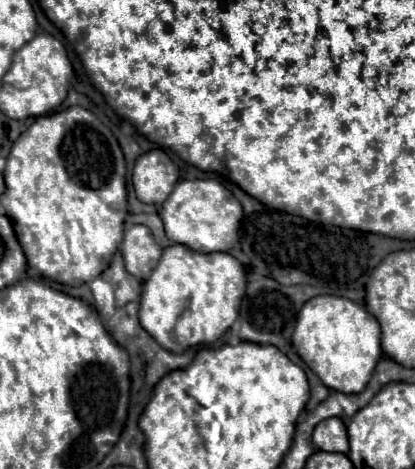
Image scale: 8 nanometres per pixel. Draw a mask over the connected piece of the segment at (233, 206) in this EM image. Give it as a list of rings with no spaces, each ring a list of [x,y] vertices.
[[[181,180],[173,194],[163,202],[161,218],[169,240],[203,254],[211,254],[227,252],[237,244],[243,208],[239,200],[217,180]]]

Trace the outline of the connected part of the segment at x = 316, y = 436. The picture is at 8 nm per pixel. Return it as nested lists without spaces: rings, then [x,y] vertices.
[[[327,418],[325,422],[319,422],[313,432],[313,442],[319,450],[325,452],[349,452],[347,428],[341,418]]]

